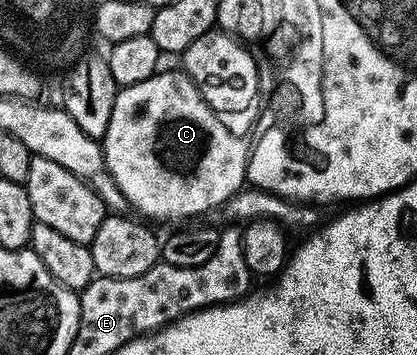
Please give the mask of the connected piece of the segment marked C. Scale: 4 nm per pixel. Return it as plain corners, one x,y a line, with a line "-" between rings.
179,68
158,71
150,79
146,79
142,83
134,83
133,85
125,85
117,92
114,99
114,111
110,111
110,127
106,127
106,135
102,139
104,147
104,158
106,159
106,167
110,171
110,175
114,179
114,183
118,183
118,191
122,191
122,195
127,199
129,206
134,210
137,209
145,218
157,217
160,221
176,221
179,217
196,217
199,213
208,213
211,209
223,206
232,200
237,193
241,192
244,176
248,173
248,165
250,166
250,153
224,153
224,143
228,141
224,137
224,129
216,122
216,118
209,113
210,106
202,99
202,95
198,91
198,87
188,77
188,74

